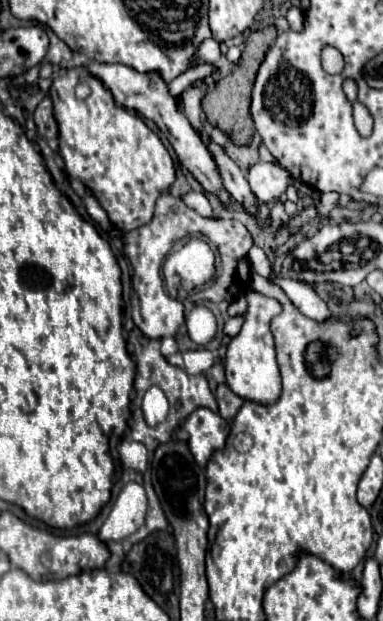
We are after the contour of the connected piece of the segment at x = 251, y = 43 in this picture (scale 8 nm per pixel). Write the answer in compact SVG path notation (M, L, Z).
M273 26L269 28L263 28L263 30L257 30L253 32L247 42L245 42L245 50L241 54L241 60L239 60L239 70L233 72L233 76L225 76L217 82L217 86L213 90L207 92L207 96L201 100L201 106L203 106L203 112L207 116L207 122L211 126L217 126L219 130L223 130L231 140L233 144L237 146L245 146L251 142L253 134L255 134L255 126L253 126L253 118L251 118L251 112L249 112L249 104L251 104L251 88L253 88L253 82L255 82L255 76L257 76L257 70L271 46L271 42L277 38L277 32Z

